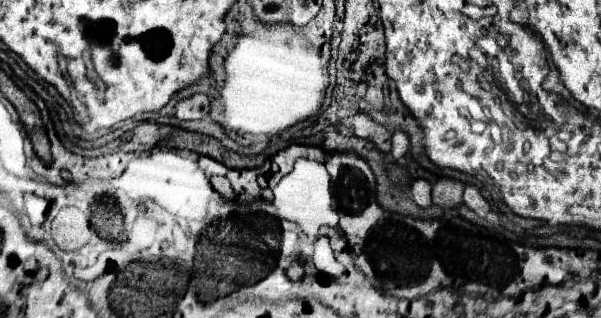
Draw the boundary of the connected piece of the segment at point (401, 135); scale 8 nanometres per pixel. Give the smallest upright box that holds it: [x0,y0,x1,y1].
[391,130,409,158]

